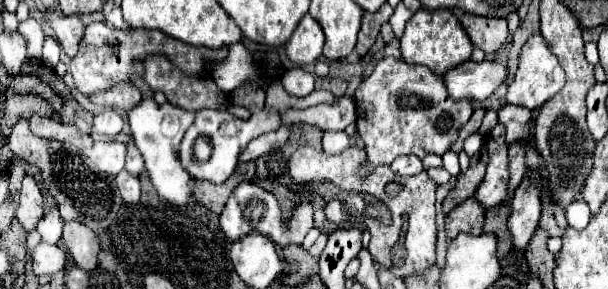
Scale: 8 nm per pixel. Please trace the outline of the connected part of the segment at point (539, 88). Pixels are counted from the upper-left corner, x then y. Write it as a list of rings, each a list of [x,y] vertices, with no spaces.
[[[540,32],[530,36],[526,46],[522,48],[520,64],[518,64],[516,74],[514,74],[514,80],[508,84],[506,102],[508,104],[522,104],[522,106],[526,106],[530,110],[536,110],[546,100],[550,100],[556,92],[560,92],[562,86],[564,86],[564,70],[560,68],[556,56],[552,56],[548,52],[548,46],[544,44],[544,38],[540,36]]]

